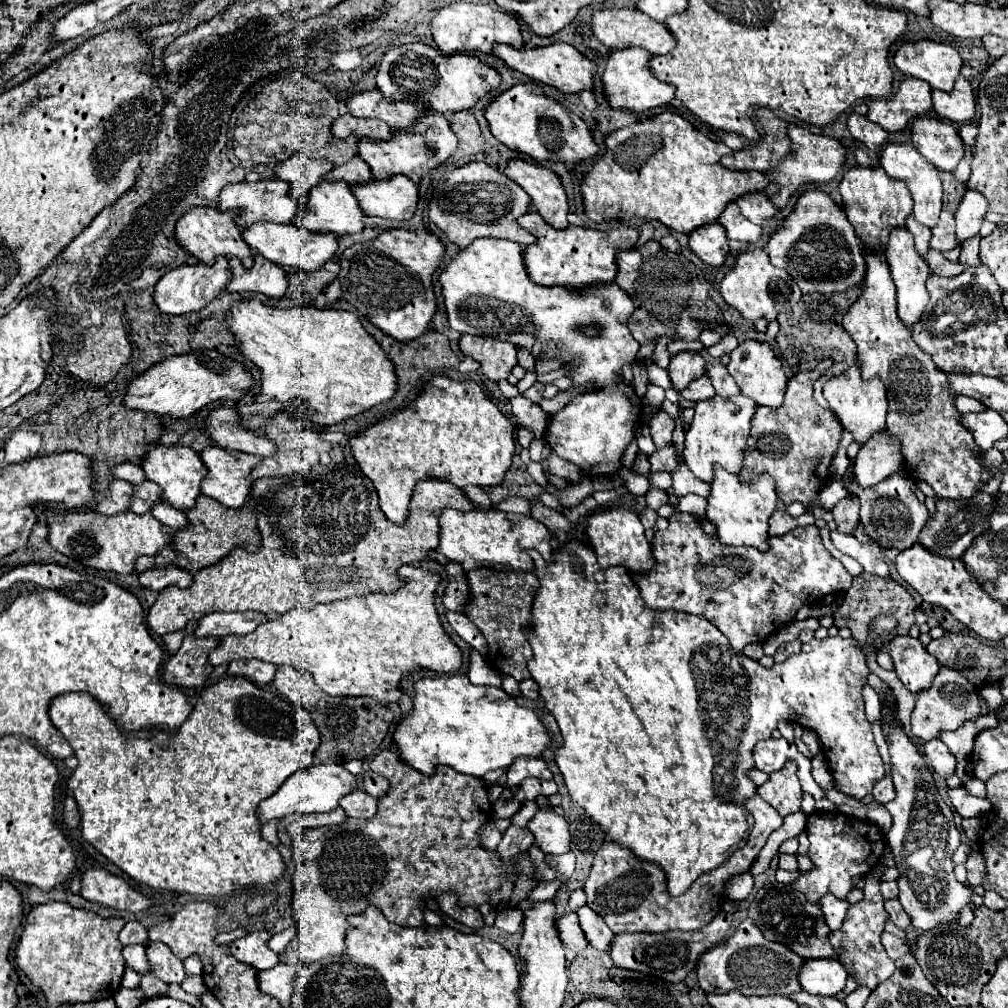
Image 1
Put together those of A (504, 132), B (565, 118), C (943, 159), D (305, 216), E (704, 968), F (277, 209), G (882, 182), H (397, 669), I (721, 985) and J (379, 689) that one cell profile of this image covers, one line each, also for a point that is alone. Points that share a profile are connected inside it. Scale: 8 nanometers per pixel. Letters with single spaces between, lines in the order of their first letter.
A B
C
D
E I
F
G
H J

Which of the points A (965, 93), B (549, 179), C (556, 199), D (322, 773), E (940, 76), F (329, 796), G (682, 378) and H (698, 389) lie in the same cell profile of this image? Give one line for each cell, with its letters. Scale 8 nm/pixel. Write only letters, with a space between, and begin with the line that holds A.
A
B C
D F
E
G
H

